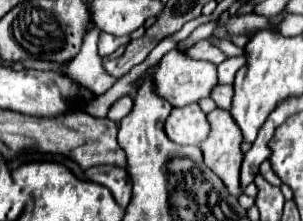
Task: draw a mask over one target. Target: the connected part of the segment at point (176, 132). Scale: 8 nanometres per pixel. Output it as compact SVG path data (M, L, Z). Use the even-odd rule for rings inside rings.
M198 104L172 108L170 116L166 118L166 134L178 144L200 146L200 142L206 140L208 132L210 124Z

